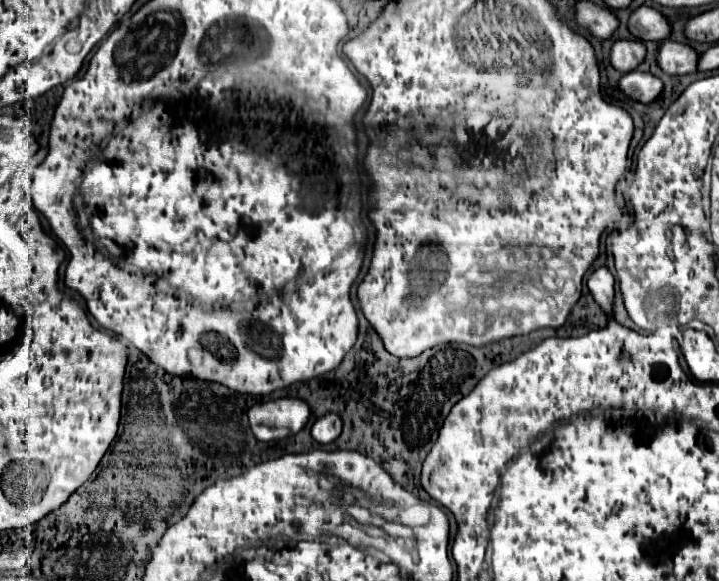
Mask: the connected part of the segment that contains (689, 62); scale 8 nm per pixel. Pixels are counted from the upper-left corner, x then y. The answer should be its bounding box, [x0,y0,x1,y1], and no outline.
[655,40,697,76]

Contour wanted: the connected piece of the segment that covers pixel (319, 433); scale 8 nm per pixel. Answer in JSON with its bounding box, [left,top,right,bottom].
[313,414,343,444]

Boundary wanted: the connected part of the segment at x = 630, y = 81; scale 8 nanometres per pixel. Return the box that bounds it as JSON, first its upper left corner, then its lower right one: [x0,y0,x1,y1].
[619,72,663,104]

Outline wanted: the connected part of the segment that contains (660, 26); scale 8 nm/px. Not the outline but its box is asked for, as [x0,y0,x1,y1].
[627,6,671,42]

